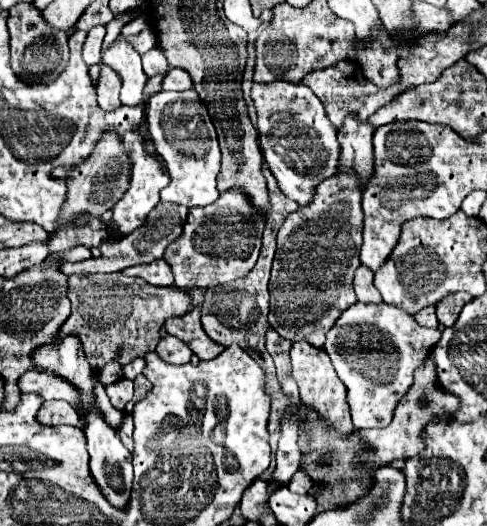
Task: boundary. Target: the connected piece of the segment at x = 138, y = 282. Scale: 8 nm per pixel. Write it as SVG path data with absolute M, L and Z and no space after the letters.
M121 272L71 276L69 300L71 316L61 326L61 332L79 334L93 372L99 372L101 366L111 360L119 348L123 350L121 364L131 362L135 356L145 356L145 352L153 352L161 340L159 330L165 320L189 312L193 302L189 290L181 290L177 286L157 288L143 278L129 278Z

